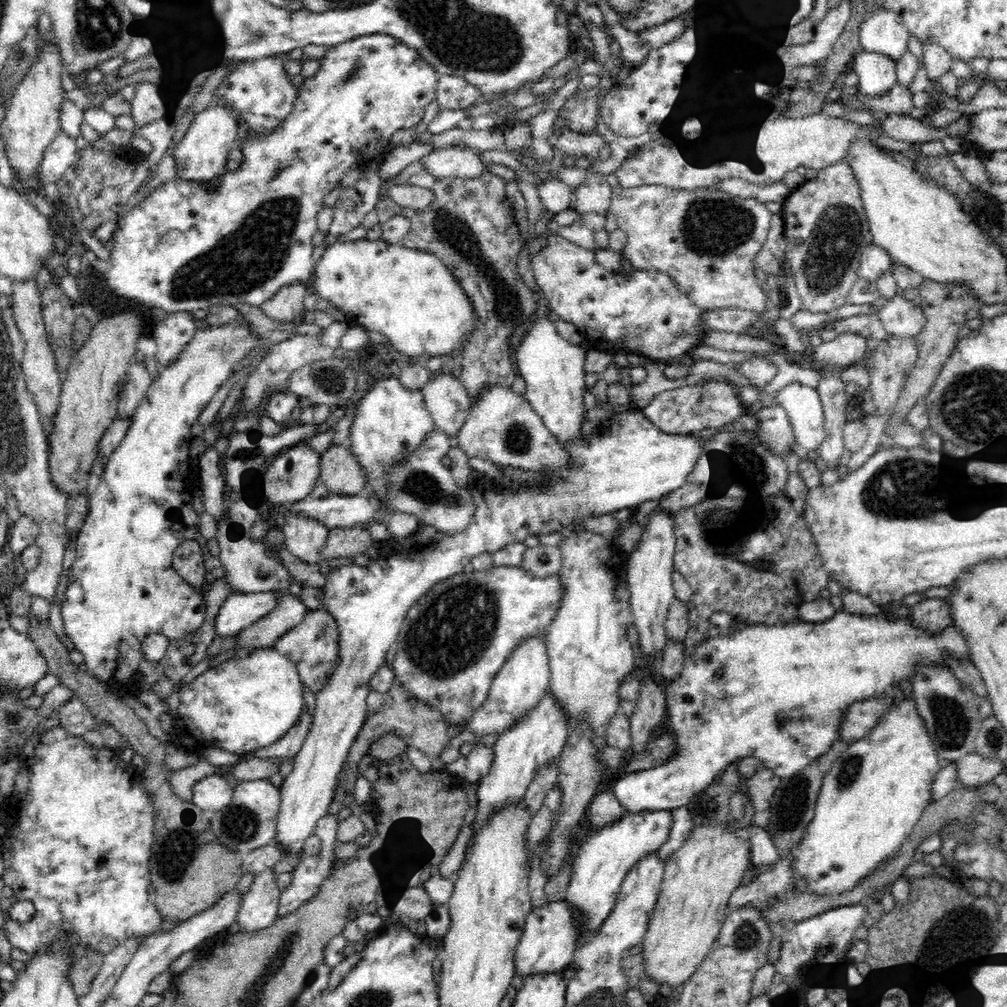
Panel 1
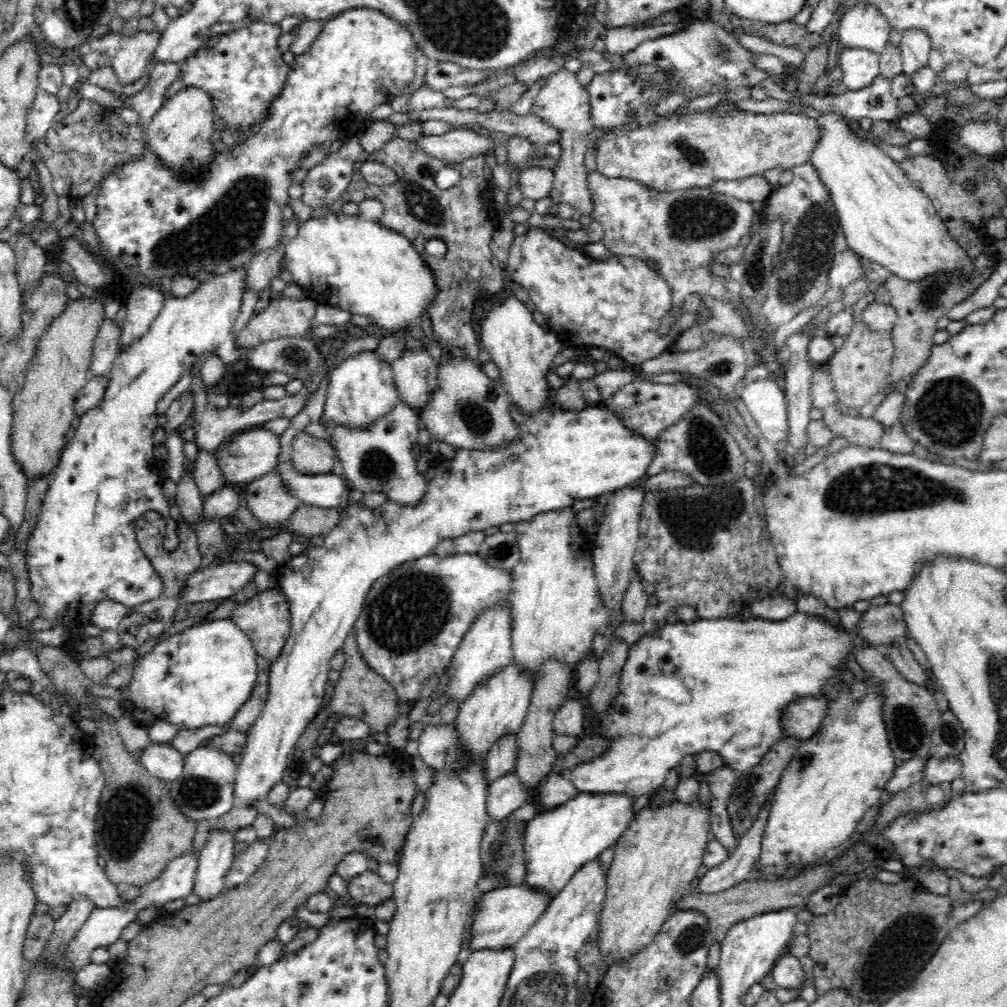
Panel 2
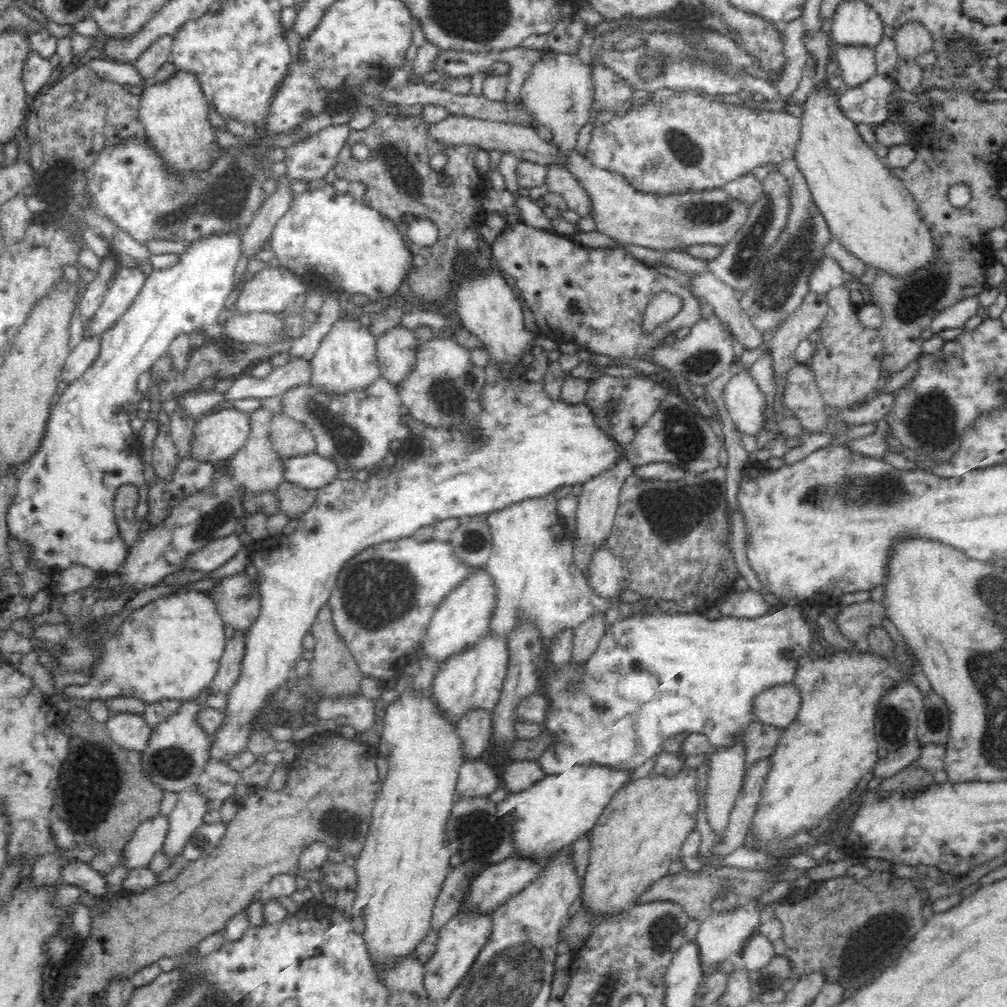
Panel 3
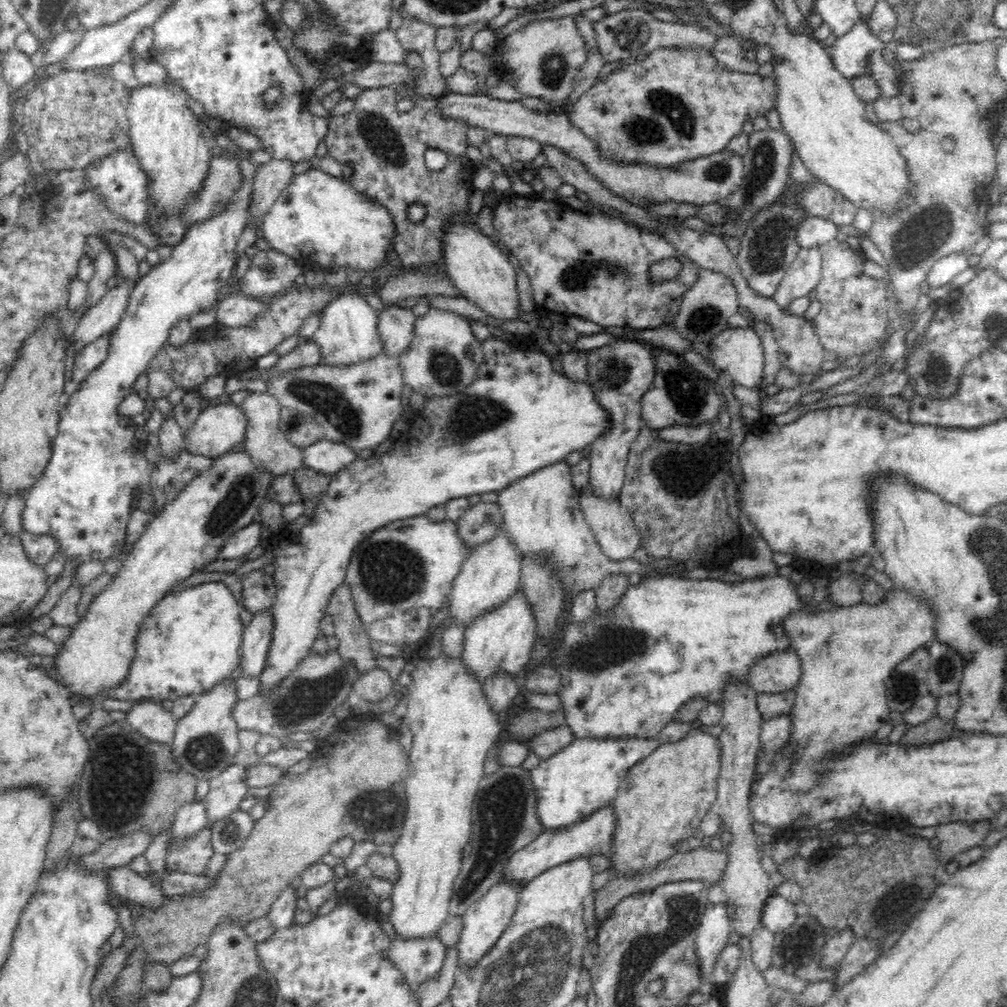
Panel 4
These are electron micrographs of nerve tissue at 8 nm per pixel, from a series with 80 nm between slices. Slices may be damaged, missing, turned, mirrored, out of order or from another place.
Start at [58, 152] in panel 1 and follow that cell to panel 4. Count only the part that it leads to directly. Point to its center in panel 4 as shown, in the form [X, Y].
[18, 73]

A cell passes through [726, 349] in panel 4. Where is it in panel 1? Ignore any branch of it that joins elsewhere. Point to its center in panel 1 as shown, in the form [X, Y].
[804, 405]

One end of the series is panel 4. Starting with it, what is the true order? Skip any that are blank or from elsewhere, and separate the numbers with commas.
4, 3, 2, 1

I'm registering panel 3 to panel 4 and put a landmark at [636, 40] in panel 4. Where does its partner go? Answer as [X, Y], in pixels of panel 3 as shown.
[653, 73]

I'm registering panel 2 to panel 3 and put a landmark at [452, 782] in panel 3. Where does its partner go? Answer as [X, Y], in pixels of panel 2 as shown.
[487, 794]

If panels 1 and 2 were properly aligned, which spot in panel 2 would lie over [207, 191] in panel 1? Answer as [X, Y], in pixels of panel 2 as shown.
[185, 165]

